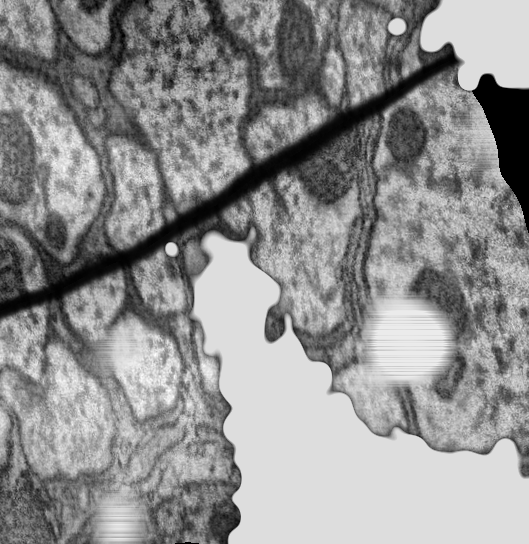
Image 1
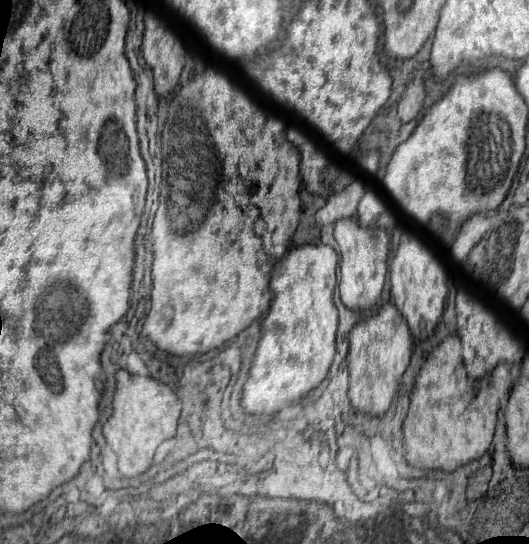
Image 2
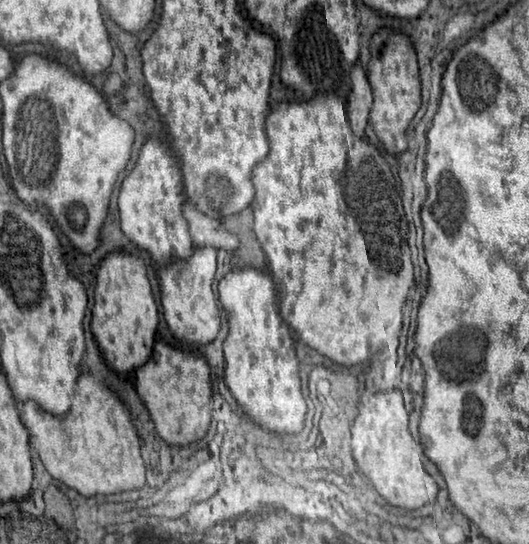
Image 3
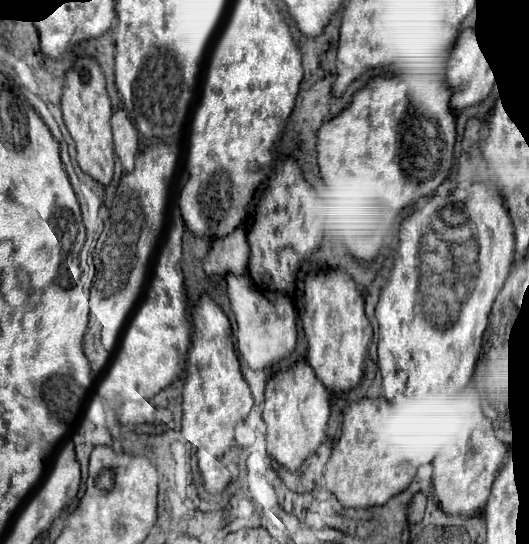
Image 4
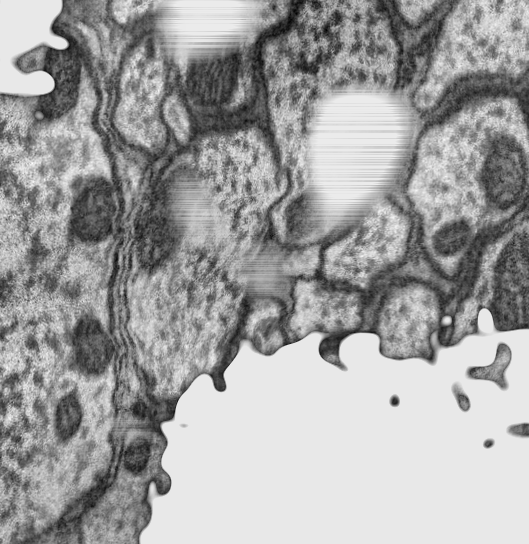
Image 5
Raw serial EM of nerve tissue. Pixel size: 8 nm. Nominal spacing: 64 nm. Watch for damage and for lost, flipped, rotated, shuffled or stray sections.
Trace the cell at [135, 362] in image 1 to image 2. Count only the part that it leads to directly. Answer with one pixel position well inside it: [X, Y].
[379, 351]

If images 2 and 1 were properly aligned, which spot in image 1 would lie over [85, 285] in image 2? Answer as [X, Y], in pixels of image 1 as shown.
[411, 276]

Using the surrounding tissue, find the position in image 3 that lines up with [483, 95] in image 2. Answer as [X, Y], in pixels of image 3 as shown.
[47, 79]

